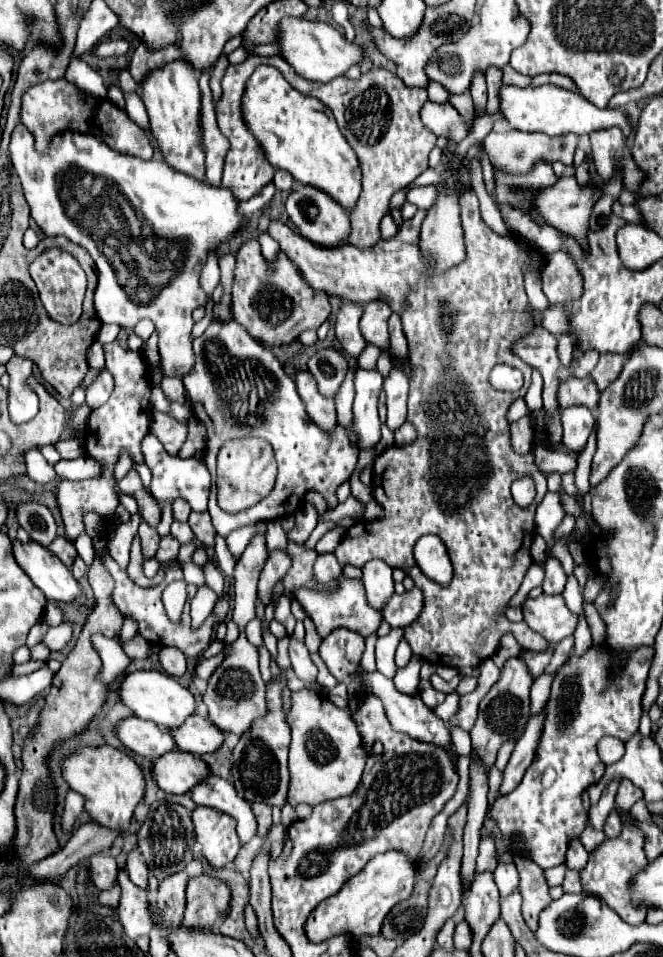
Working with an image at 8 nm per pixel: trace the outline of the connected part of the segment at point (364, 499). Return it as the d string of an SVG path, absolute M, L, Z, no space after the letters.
M355 468L354 472L350 476L350 486L351 493L358 502L362 502L362 504L368 504L370 500L372 500L372 488L370 486L364 486L362 482L360 482L360 473L363 469Z

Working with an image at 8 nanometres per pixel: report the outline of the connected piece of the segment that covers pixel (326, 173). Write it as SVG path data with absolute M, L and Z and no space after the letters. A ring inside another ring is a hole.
M258 66L248 80L242 112L274 168L288 170L304 186L326 192L346 212L352 212L362 190L360 160L338 130L334 114L320 100L294 90L276 68Z

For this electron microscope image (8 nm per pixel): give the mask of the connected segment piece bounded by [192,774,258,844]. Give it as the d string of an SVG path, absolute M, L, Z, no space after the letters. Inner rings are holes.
M214 774L208 776L202 784L192 788L192 800L198 806L210 806L232 816L238 824L238 838L242 844L248 844L256 836L258 830L256 816L250 804L236 794L234 786L228 780L222 780L220 776Z

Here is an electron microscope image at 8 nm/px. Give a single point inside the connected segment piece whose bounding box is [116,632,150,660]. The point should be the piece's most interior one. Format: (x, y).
(138, 647)

